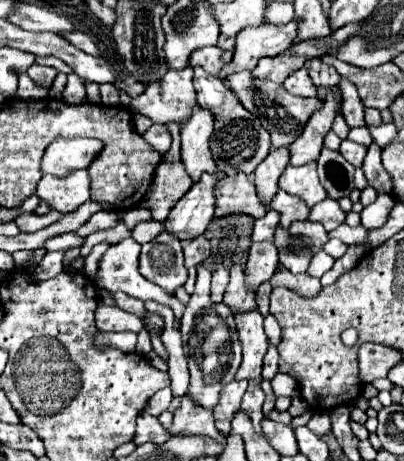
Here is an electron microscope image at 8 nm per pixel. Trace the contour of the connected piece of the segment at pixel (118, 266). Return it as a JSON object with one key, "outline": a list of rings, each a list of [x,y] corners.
{"outline":[[[126,238],[110,246],[100,260],[100,268],[94,282],[106,290],[122,290],[128,296],[134,296],[142,302],[156,300],[160,304],[166,304],[174,310],[174,316],[180,318],[182,304],[178,300],[168,300],[170,296],[162,288],[148,282],[138,272],[138,256],[140,256],[140,244],[132,238]]]}

